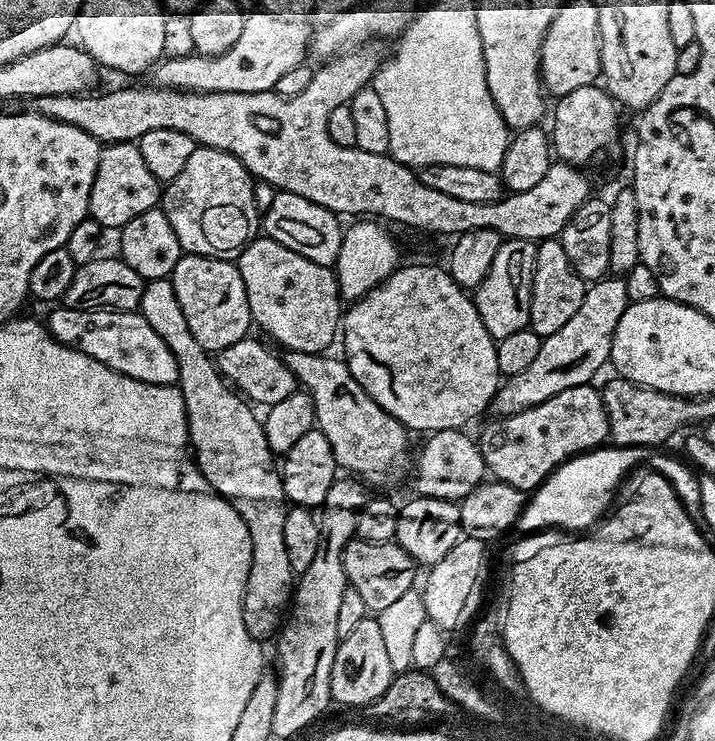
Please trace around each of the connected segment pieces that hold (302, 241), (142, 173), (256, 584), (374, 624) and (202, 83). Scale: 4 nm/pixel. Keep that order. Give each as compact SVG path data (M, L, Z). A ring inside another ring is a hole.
M277 191L274 202L262 214L262 232L267 239L286 246L286 250L294 250L294 254L302 254L302 258L310 258L310 262L325 266L335 265L345 229L340 228L341 217L329 208L318 206L318 202L310 202L310 198L302 198L302 194Z
M136 142L126 144L106 144L101 147L98 170L94 174L94 186L90 186L88 216L98 221L101 228L114 226L123 228L130 218L146 214L146 210L157 207L162 200L162 184L150 174L146 161Z
M171 279L151 281L145 287L138 311L141 316L148 319L150 326L154 326L158 338L162 338L166 346L170 346L178 362L178 387L188 415L190 451L204 476L205 485L215 495L229 501L233 510L242 518L242 522L246 522L246 530L250 534L252 561L242 598L242 618L246 622L246 630L255 640L267 642L270 639L271 641L277 635L292 599L294 573L290 566L290 557L286 554L286 538L282 534L282 526L286 526L286 514L289 510L284 494L284 481L277 465L276 468L272 465L274 453L266 442L261 417L252 413L253 405L243 395L233 391L228 381L220 375L215 359L205 348L198 346L194 334L190 334L186 314L182 314L182 305L178 302L178 294L174 294Z
M367 614L336 647L334 670L330 670L330 690L333 701L337 705L345 704L348 708L363 709L383 694L386 686L390 686L393 675L377 617Z
M252 10L244 17L238 42L234 42L226 54L164 58L151 69L150 76L156 79L153 81L159 87L177 88L180 92L270 92L287 72L305 63L312 34L313 29L308 28L307 22L299 15Z

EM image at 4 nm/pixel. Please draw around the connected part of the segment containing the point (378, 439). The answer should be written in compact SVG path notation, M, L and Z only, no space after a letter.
M289 352L283 353L282 359L284 365L295 374L297 381L306 389L309 396L312 397L312 405L316 411L315 427L322 434L326 434L326 442L330 442L330 450L334 450L334 458L345 473L351 474L355 479L363 482L365 485L373 484L376 488L392 488L395 484L400 484L404 479L409 479L410 473L414 468L414 456L408 453L409 429L398 421L366 390L362 390L360 383L350 374L347 363L343 359L335 360L332 354L321 354L319 352Z

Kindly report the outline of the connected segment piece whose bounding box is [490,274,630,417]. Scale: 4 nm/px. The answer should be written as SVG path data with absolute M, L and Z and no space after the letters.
M607 275L602 280L593 280L584 289L582 306L578 306L574 318L555 334L543 337L538 355L521 373L507 377L492 399L490 408L497 417L520 413L530 406L540 405L555 394L574 386L589 384L612 359L614 330L622 322L622 314L629 306L624 278Z

